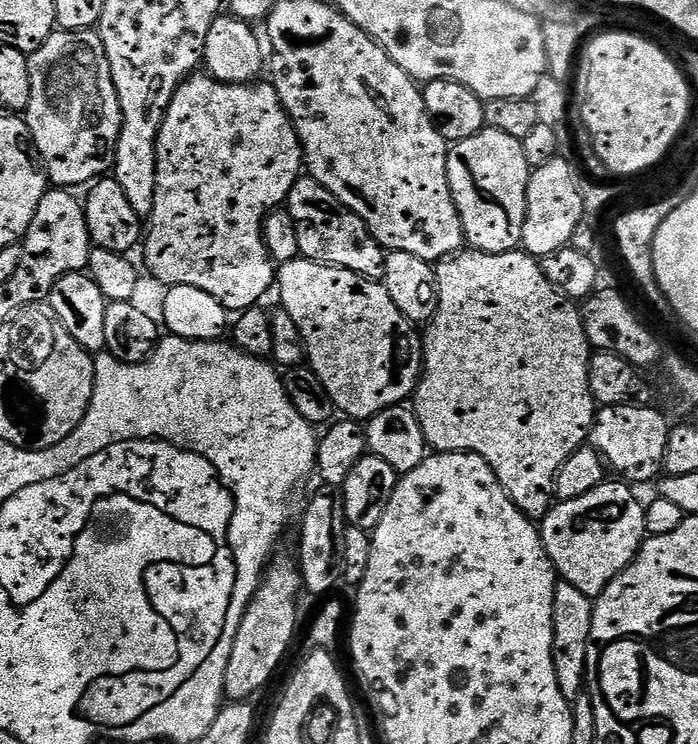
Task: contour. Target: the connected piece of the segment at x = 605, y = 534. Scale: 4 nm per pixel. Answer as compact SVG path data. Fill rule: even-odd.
M605 482L582 498L561 500L543 517L539 525L540 537L559 579L570 586L578 586L582 594L601 596L632 564L646 539L644 531L645 505L631 492L627 483Z

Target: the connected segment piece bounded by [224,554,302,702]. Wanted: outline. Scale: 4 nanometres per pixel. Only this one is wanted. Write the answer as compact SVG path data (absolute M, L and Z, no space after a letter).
M273 555L268 561L258 590L242 614L234 646L224 675L224 694L232 702L248 702L255 692L260 692L280 668L292 639L296 636L296 603L302 593L300 565L288 556Z

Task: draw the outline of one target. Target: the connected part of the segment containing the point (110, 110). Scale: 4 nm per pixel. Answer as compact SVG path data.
M57 30L53 32L50 38L46 38L46 42L37 52L33 52L28 56L28 69L30 70L30 102L26 109L26 119L28 129L32 135L32 146L35 155L38 157L40 163L44 165L44 170L48 173L49 181L57 188L76 190L79 184L84 184L83 186L91 185L105 174L111 173L116 162L116 147L118 146L118 138L120 137L122 114L120 113L120 103L118 102L118 94L114 86L114 78L110 74L110 62L106 58L106 46L102 42L99 31L65 32Z

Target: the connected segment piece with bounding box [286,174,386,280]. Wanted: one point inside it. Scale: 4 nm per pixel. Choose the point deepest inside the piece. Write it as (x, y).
(328, 232)

